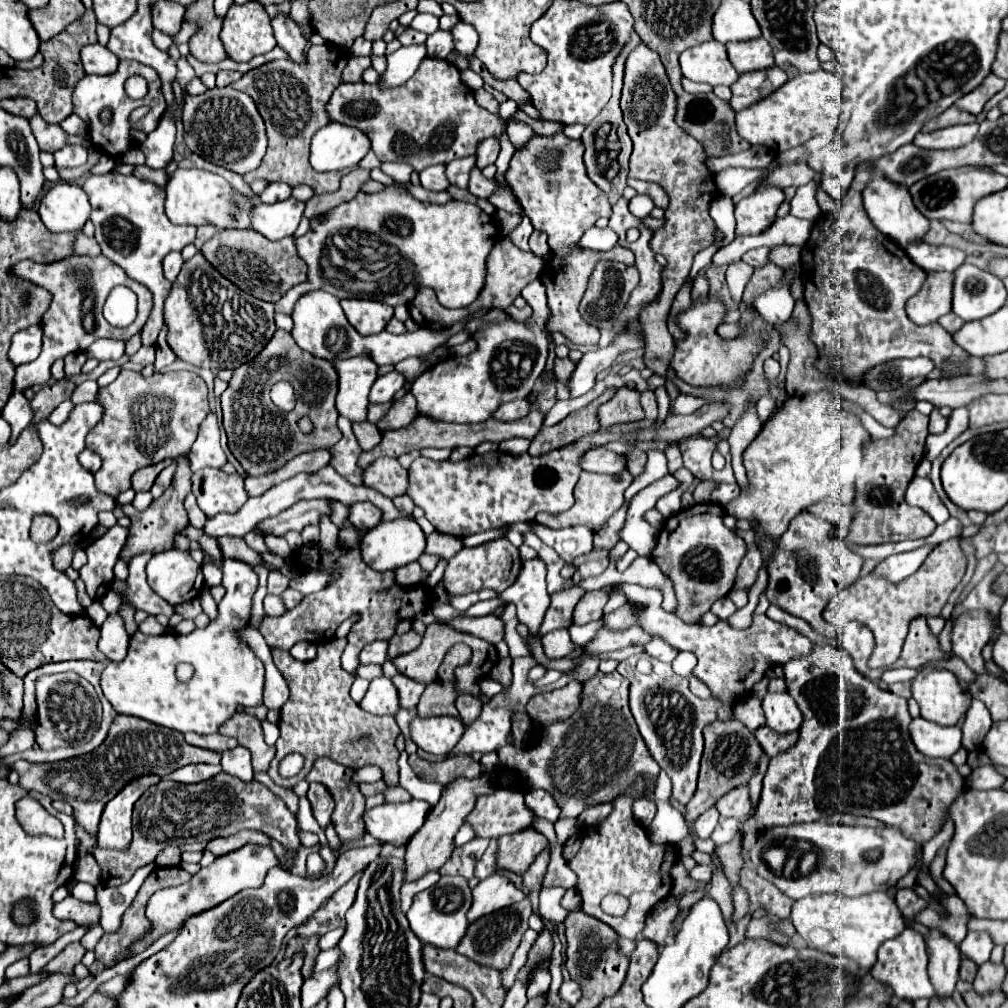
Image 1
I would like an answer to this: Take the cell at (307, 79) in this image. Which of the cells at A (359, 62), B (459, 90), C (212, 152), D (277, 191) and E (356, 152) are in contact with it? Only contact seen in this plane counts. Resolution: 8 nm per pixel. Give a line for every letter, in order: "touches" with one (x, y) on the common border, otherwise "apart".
A: touches (344, 68)
B: touches (328, 100)
C: touches (263, 122)
D: touches (283, 182)
E: touches (309, 156)

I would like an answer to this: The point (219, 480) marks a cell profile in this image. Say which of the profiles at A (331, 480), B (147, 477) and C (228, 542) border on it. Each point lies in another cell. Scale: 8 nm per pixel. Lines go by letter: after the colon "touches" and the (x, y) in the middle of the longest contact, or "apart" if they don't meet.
A: touches (229, 511)
B: apart
C: apart

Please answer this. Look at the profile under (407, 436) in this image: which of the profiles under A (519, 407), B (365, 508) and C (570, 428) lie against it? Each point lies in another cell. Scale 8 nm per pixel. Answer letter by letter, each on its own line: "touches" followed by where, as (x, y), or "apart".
A: touches (514, 420)
B: apart
C: touches (537, 433)

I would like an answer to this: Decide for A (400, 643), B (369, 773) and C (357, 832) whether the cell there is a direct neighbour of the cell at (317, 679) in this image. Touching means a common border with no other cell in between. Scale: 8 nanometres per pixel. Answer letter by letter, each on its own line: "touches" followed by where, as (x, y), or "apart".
A: apart
B: touches (371, 764)
C: touches (330, 759)

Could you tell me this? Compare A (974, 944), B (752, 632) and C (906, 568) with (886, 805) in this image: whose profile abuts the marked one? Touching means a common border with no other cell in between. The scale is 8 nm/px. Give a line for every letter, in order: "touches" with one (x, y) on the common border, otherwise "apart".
A: apart
B: touches (799, 655)
C: apart

